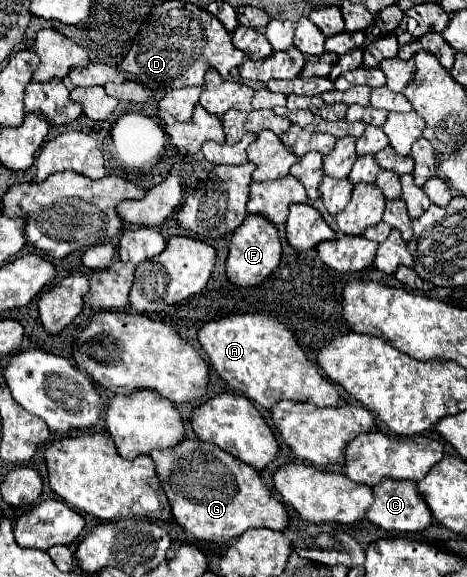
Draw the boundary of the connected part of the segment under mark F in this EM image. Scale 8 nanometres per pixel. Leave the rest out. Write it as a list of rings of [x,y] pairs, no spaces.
[[[247,215],[245,223],[233,233],[233,239],[229,243],[227,279],[237,287],[255,287],[279,265],[279,259],[281,259],[281,241],[277,227],[269,227],[265,219]]]

